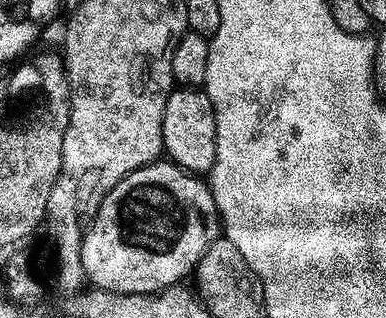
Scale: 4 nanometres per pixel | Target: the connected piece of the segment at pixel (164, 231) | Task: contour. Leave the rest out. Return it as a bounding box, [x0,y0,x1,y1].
[82,161,220,293]

